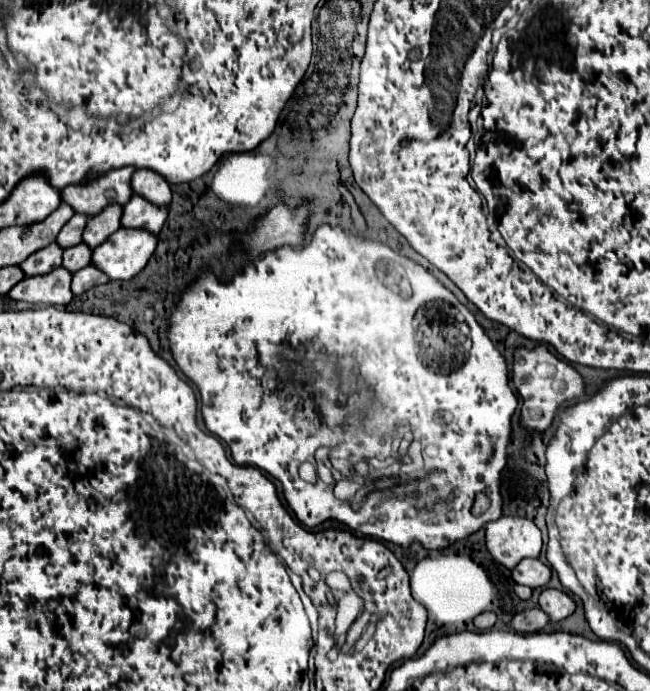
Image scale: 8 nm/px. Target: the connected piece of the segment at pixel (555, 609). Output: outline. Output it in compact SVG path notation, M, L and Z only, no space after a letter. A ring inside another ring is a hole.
M543 589L539 595L541 609L551 617L551 621L561 621L575 611L575 601L569 593L559 589Z

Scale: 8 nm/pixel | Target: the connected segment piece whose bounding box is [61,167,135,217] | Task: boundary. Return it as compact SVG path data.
M121 167L115 171L107 171L103 179L87 183L87 187L65 187L61 191L61 199L67 201L77 213L85 213L91 217L97 215L109 203L125 205L131 199L133 171L133 167Z

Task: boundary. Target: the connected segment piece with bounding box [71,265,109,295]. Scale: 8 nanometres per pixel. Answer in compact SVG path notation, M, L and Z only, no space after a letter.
M87 265L87 267L83 267L81 271L77 271L73 275L71 289L73 289L73 295L81 295L81 293L89 291L91 287L107 283L107 281L109 279L107 279L107 275L103 275L103 271L97 271L93 265Z

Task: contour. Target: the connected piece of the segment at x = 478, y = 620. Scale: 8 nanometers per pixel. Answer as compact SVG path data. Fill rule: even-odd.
M485 611L483 615L475 617L475 627L477 629L491 629L495 625L495 621L497 621L497 615L493 611Z

